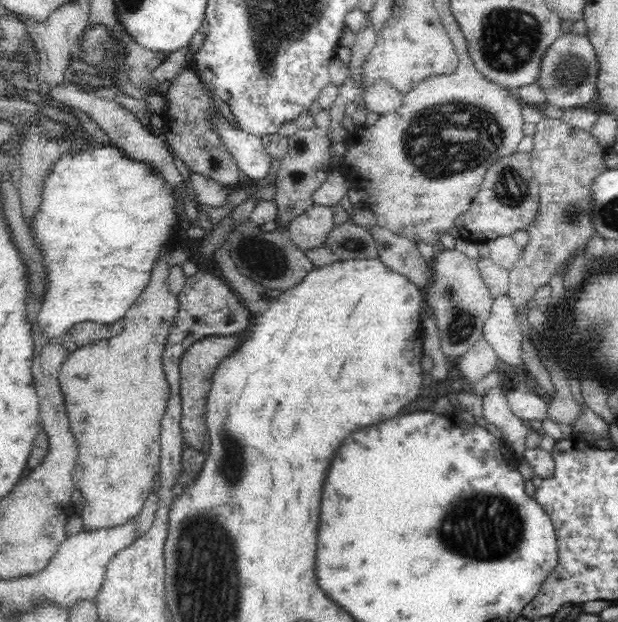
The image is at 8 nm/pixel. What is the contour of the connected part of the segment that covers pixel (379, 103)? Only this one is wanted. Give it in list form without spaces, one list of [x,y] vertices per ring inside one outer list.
[[[379,80],[372,88],[361,91],[360,98],[363,99],[368,112],[383,116],[387,112],[395,112],[403,104],[404,94],[395,91],[391,85]]]

